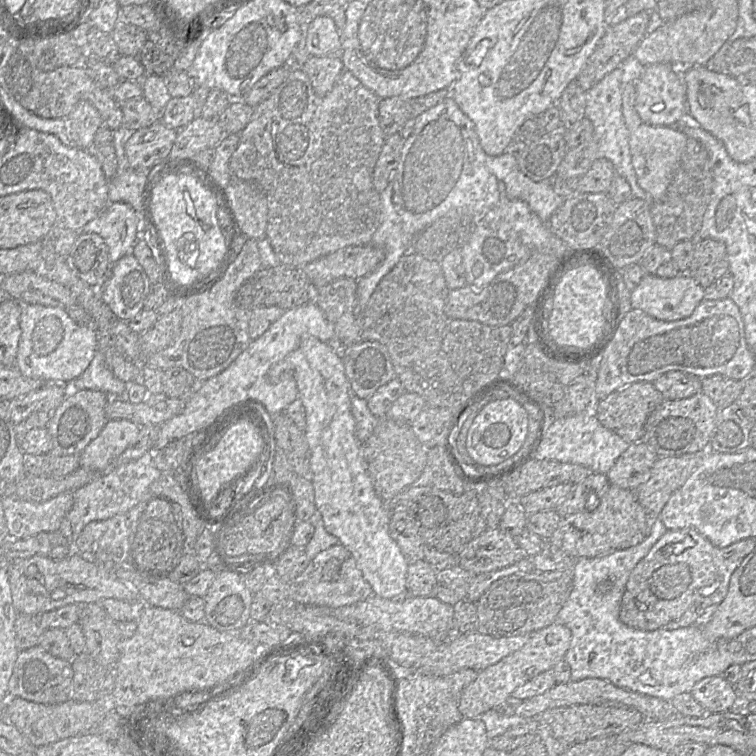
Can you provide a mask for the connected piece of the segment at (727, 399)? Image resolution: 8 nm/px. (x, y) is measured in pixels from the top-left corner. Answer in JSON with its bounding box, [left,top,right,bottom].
[701,374,743,408]

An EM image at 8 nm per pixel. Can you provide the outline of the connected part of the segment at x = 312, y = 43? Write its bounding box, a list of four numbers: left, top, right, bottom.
[306,16,340,56]

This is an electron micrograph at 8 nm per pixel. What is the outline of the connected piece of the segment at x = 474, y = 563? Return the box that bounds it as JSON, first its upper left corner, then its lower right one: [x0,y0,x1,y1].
[458,528,525,575]

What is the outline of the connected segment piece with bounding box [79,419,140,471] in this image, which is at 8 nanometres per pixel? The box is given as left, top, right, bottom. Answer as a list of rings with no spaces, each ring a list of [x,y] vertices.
[[[127,419],[108,420],[99,435],[79,454],[80,467],[104,471],[137,438],[140,426]]]

